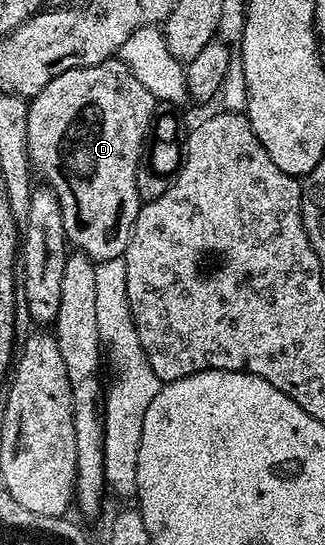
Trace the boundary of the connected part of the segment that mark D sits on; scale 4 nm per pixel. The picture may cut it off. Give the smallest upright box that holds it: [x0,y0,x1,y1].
[28,58,158,262]

